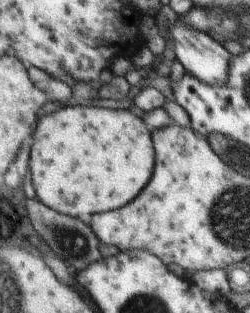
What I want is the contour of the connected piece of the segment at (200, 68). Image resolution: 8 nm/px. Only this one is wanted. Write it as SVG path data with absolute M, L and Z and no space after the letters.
M178 17L168 27L175 56L188 74L208 86L226 86L230 52L206 32L198 32Z

